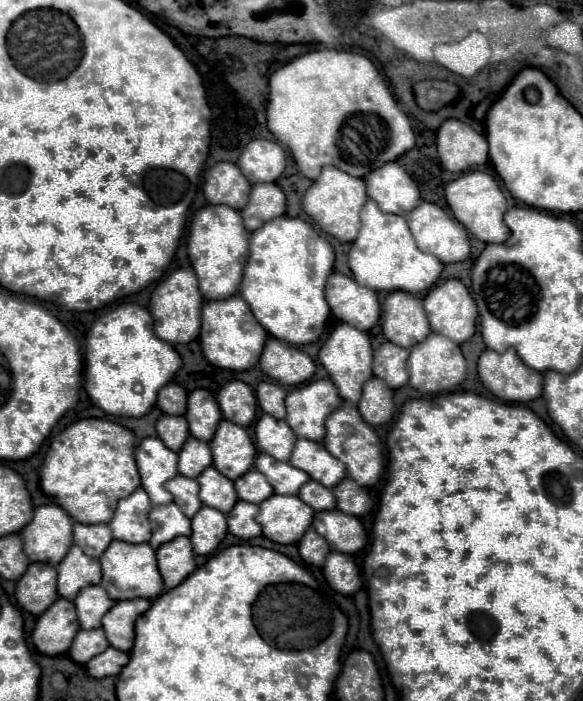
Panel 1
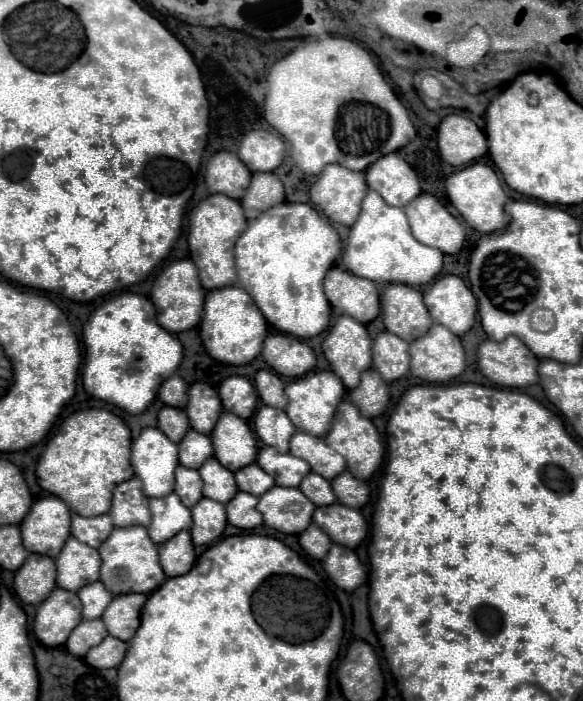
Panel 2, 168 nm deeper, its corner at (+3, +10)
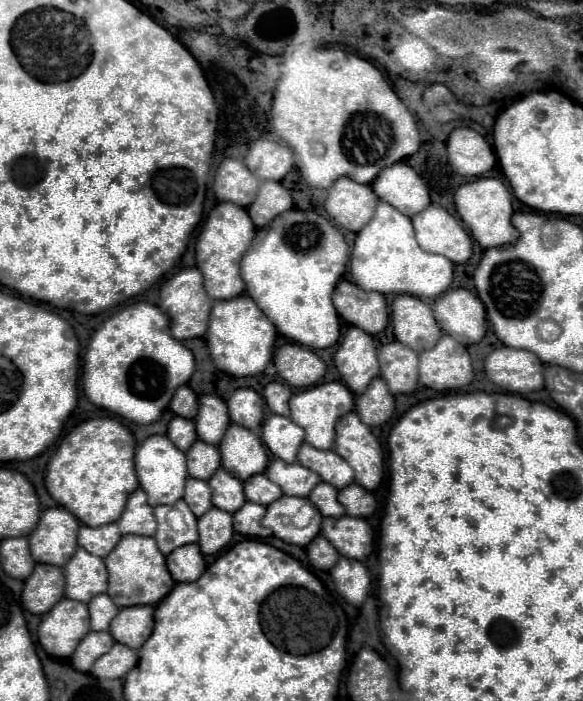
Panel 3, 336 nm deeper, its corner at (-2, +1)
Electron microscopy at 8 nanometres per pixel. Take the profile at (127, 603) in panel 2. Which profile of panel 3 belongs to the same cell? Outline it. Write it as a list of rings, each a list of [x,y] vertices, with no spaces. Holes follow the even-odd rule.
[[[129,606],[119,610],[109,632],[119,644],[137,650],[153,632],[153,606]]]

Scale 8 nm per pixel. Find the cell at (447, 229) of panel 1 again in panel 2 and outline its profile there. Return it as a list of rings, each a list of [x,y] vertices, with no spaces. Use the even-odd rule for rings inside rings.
[[[418,195],[404,207],[404,213],[410,221],[414,239],[420,243],[436,247],[442,253],[458,253],[462,249],[466,237],[464,227],[434,195]]]

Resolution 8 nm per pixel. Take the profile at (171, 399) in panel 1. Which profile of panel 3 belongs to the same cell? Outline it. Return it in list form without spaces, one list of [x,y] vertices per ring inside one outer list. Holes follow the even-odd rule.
[[[179,386],[173,400],[171,410],[181,418],[195,418],[197,414],[197,398],[189,386]]]

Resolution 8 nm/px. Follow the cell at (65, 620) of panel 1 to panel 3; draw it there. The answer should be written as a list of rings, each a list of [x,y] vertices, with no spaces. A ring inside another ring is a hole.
[[[63,598],[39,624],[39,644],[55,658],[69,658],[77,642],[89,632],[87,604]]]

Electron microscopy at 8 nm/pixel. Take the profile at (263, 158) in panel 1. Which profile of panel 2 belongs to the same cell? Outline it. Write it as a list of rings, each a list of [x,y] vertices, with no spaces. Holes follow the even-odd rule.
[[[254,129],[244,135],[238,157],[250,171],[274,171],[284,159],[284,141],[270,131]]]

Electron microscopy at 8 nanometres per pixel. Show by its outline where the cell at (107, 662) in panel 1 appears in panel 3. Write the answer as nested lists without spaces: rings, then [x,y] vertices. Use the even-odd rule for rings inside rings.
[[[115,644],[107,654],[103,654],[95,664],[91,674],[95,678],[123,678],[133,666],[137,664],[137,652],[129,650],[127,646]]]

